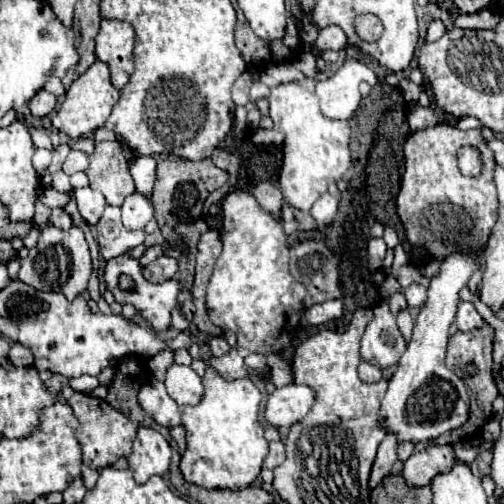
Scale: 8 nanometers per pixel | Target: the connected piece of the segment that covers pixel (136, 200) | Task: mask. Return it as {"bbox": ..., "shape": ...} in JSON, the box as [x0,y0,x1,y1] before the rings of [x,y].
{"bbox":[121,191,155,229],"shape":[[[139,191],[127,195],[127,199],[121,205],[121,217],[123,225],[127,229],[145,229],[145,225],[153,219],[155,209],[151,205],[151,197],[143,195]]]}

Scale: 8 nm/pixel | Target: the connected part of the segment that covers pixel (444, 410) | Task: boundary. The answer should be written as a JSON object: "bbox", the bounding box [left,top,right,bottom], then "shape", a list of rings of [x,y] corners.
{"bbox":[377,253,479,443],"shape":[[[455,253],[455,255],[449,255],[445,261],[441,261],[441,273],[431,279],[429,299],[421,307],[421,313],[417,317],[417,325],[413,329],[413,337],[407,343],[405,353],[397,361],[397,369],[393,373],[393,379],[389,379],[387,393],[385,393],[385,397],[381,401],[381,407],[379,407],[381,419],[379,419],[377,427],[387,429],[387,433],[395,435],[399,443],[405,443],[405,441],[411,441],[411,443],[431,441],[431,439],[435,439],[435,437],[451,431],[451,429],[461,427],[469,417],[467,389],[465,389],[463,381],[451,369],[445,367],[445,349],[447,349],[447,339],[449,339],[449,327],[451,327],[451,323],[455,319],[455,311],[457,311],[457,305],[459,305],[459,289],[467,285],[469,277],[477,269],[479,269],[479,259],[477,259],[475,253],[467,253],[467,255]]]}

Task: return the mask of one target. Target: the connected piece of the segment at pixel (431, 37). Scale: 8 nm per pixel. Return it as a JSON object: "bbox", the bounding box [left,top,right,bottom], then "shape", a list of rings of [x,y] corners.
{"bbox":[425,21,445,43],"shape":[[[431,21],[431,23],[429,23],[429,29],[427,29],[427,37],[425,37],[425,41],[427,41],[427,43],[437,41],[443,33],[445,33],[443,23],[441,23],[441,21]]]}

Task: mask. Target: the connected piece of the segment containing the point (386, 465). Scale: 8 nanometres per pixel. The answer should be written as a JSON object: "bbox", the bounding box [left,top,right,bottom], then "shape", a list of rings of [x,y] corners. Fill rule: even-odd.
{"bbox":[369,435,399,489],"shape":[[[387,435],[387,437],[381,441],[381,445],[379,445],[379,449],[377,449],[377,457],[375,457],[373,469],[371,469],[369,489],[377,487],[377,485],[381,483],[381,479],[389,475],[393,463],[397,461],[397,445],[399,445],[399,443],[397,443],[395,437],[391,437],[391,435]]]}

